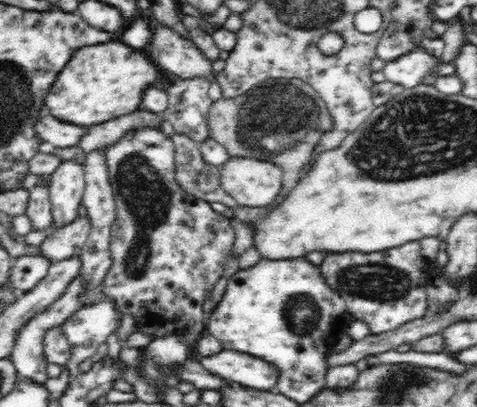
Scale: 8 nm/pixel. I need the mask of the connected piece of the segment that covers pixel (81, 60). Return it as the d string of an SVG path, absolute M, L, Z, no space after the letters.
M100 43L80 47L58 73L43 105L61 122L82 127L96 125L141 109L144 91L158 83L160 72L146 55L122 43Z

